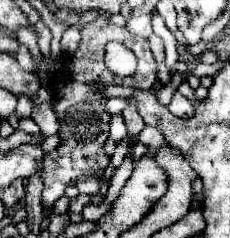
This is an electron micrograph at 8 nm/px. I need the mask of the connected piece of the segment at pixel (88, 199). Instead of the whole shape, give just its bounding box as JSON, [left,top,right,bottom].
[68,194,103,214]

